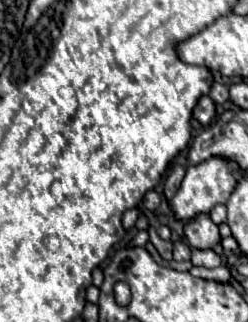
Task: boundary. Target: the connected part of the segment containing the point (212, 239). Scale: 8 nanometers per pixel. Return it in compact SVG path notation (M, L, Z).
M201 215L193 221L185 223L185 237L191 249L213 249L221 243L217 225L209 219L209 215Z

